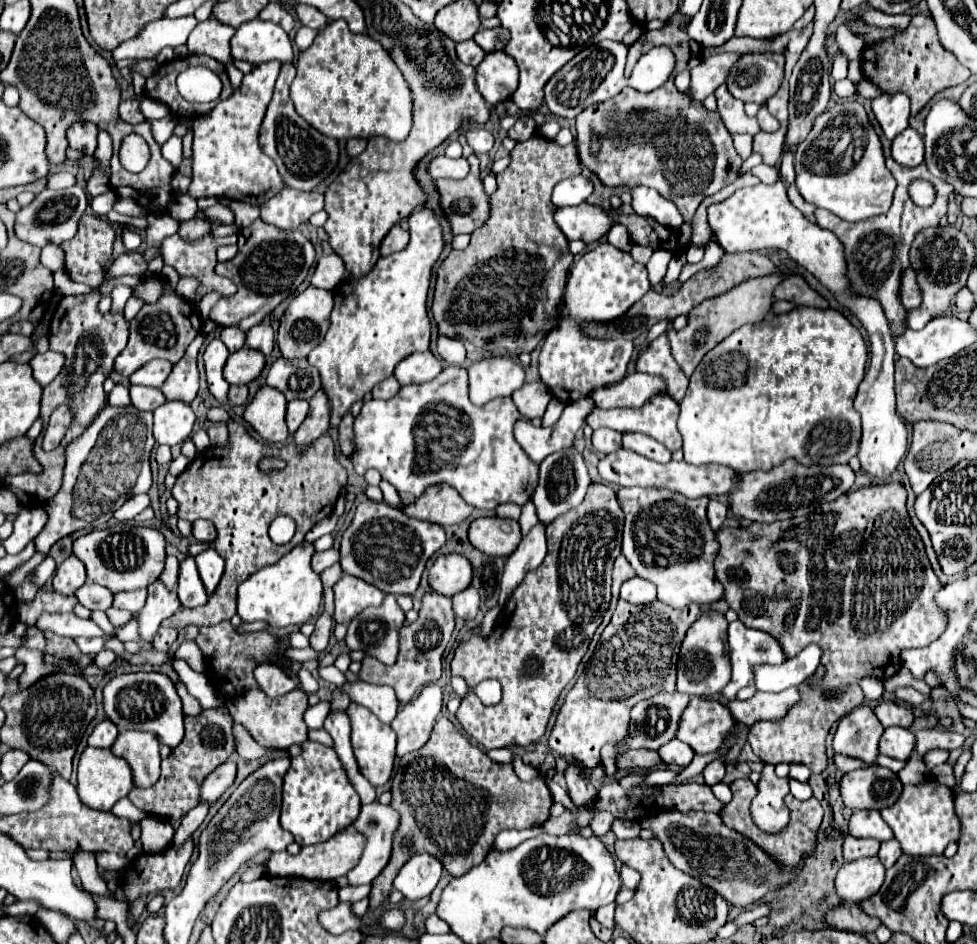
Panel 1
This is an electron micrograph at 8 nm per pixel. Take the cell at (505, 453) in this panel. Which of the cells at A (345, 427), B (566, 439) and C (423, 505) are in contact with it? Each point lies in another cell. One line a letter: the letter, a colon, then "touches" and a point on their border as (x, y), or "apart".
A: touches (353, 437)
B: touches (520, 445)
C: touches (439, 484)

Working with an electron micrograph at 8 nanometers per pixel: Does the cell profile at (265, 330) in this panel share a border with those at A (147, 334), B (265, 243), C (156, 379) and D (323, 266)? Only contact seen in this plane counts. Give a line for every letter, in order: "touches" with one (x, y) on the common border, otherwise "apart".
A: apart
B: touches (254, 325)
C: apart
D: apart

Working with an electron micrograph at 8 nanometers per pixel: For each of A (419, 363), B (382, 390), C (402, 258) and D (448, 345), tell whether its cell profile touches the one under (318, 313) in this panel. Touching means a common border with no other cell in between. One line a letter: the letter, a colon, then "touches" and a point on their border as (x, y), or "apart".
A: apart
B: apart
C: touches (328, 327)
D: apart

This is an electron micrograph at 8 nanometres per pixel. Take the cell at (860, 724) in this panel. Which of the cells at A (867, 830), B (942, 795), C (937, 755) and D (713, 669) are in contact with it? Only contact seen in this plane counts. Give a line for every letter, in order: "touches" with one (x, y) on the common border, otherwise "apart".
A: apart
B: apart
C: apart
D: apart

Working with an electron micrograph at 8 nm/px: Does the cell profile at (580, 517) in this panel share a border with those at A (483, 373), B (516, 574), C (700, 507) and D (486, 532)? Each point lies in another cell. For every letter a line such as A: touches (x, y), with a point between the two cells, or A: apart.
A: apart
B: touches (534, 569)
C: touches (623, 520)
D: apart

